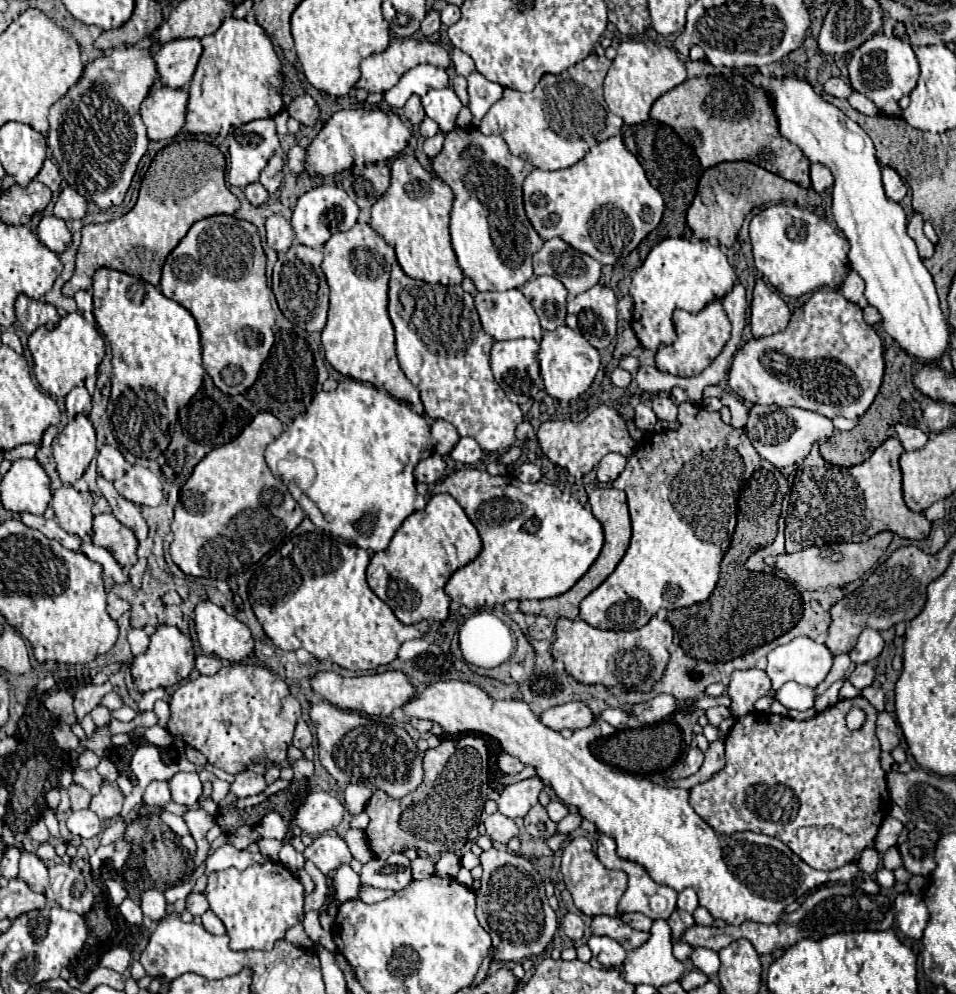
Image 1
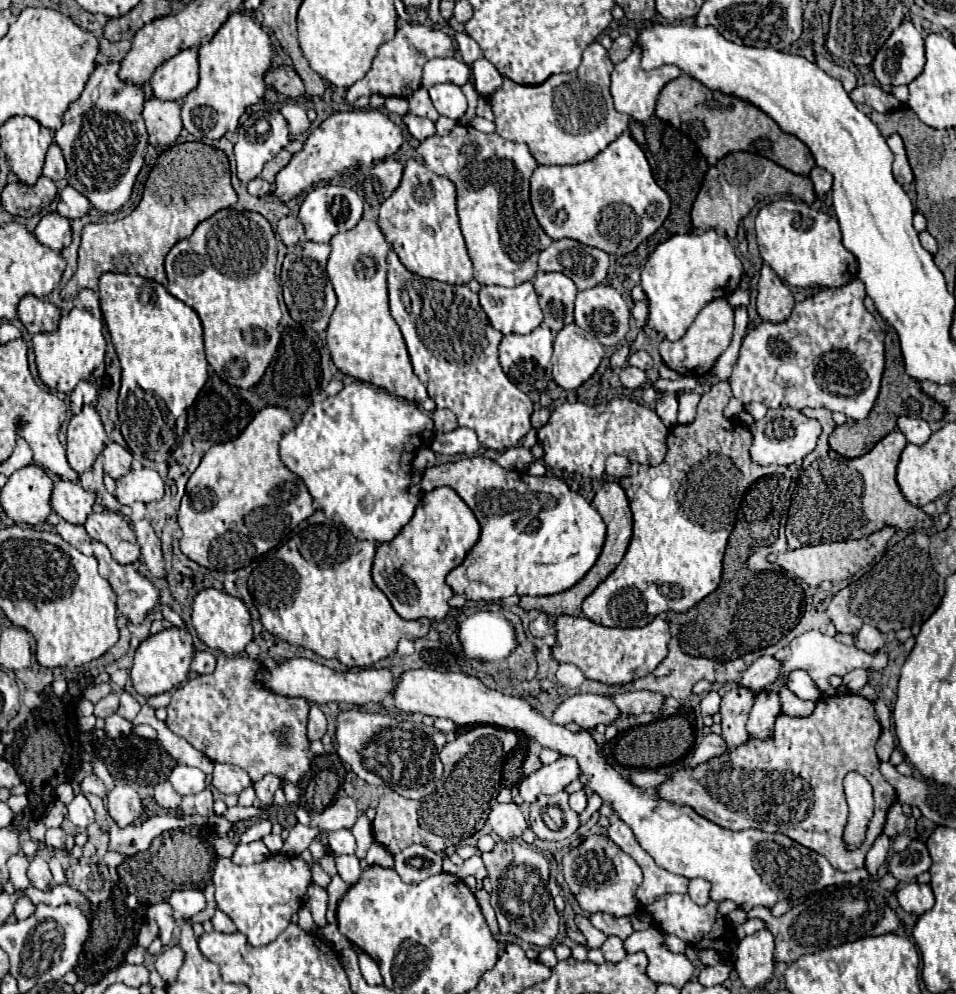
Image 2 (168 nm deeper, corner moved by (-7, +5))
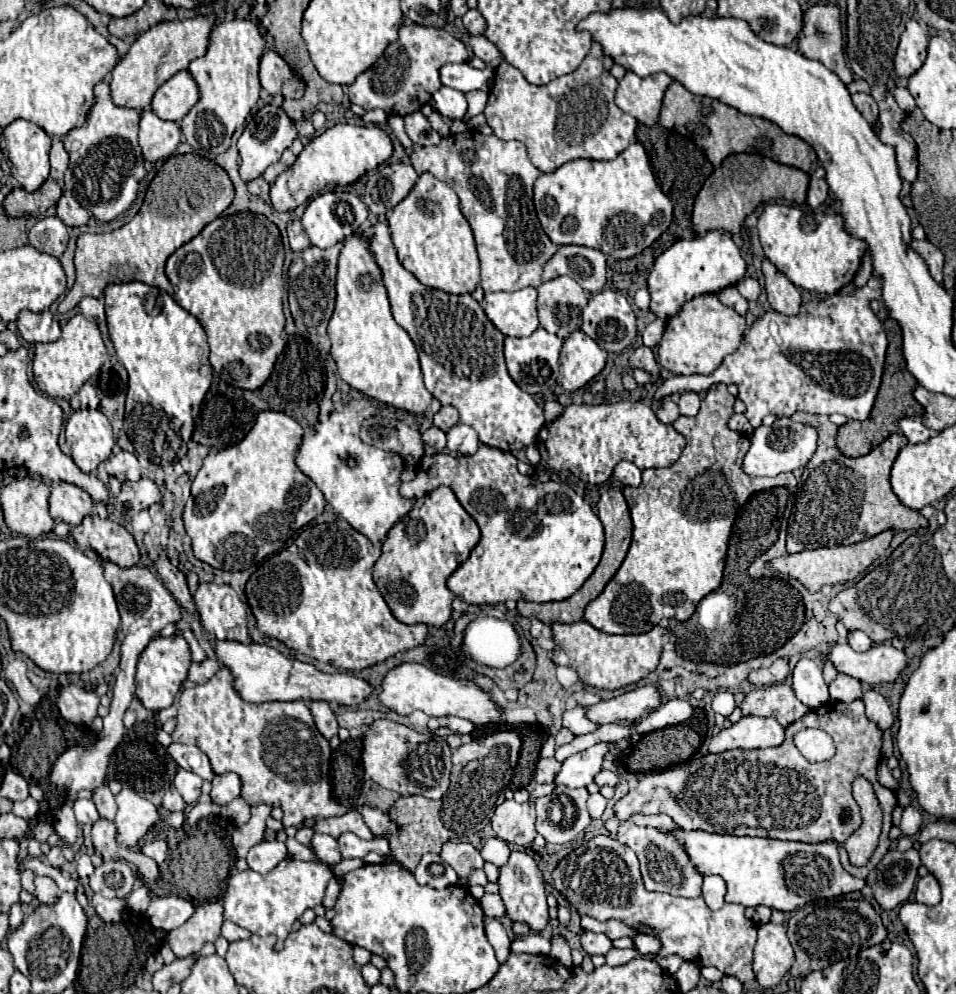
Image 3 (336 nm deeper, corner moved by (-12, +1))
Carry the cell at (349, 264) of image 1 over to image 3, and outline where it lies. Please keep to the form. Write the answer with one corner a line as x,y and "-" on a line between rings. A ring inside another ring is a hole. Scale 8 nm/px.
361,234
345,238
343,244
335,282
337,302
327,328
331,340
329,352
337,364
337,374
351,388
377,402
411,414
423,414
433,396
423,384
413,340
409,340
409,334
391,316
381,270
369,252
369,244

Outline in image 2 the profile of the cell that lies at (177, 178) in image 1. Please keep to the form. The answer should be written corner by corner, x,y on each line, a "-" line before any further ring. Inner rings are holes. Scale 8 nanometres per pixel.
184,142
174,144
166,152
162,152
150,170
150,176
144,186
142,200
138,208
134,208
132,214
128,214
122,220
116,222
102,222
102,224
86,224
82,230
82,244
78,250
78,270
72,276
72,280
62,288
62,298
74,298
78,290
90,288
98,292
98,278
104,272
126,272
126,274
140,274
144,278
150,278
154,282
160,282
166,286
166,272
164,272
164,258
170,252
170,248
178,242
188,238
194,228
216,214
222,208
232,208
236,204
238,196
230,184
230,162
228,156
214,146
208,146
204,142

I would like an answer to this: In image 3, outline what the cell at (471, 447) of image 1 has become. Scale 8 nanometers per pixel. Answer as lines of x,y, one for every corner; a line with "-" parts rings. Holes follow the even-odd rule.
455,424
453,428
449,428
447,432
447,450
451,454
475,454
479,448
479,438
477,432
467,426
467,424

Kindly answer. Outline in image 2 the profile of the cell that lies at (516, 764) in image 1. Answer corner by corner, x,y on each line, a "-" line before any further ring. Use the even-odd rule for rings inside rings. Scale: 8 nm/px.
532,744
532,746
528,748
526,758
524,758
524,762
522,762
522,772
524,772
524,776
536,772
536,770
542,766
540,760
538,760
538,752
540,752
540,746
534,746
534,744

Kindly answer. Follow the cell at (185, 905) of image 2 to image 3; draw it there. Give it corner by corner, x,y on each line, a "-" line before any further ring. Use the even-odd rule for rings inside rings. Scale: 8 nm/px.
179,896
151,898
149,908
147,908
147,918
155,928
171,932
177,926
181,926
187,918
191,918
193,912
195,912
195,904

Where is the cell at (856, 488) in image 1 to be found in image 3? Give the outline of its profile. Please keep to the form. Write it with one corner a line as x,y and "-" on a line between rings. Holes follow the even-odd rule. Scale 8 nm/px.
797,412
791,420
799,420
807,426
813,426
819,434
817,452
803,470
801,484
795,500
795,516
787,528
787,552
803,552
809,548
821,546
841,546
857,544
863,538
871,538
883,530
919,530
927,528
927,518
917,510
911,510
899,502
889,484
891,466
899,450
907,444
903,434
891,434
867,456
847,458
835,446
838,426
829,416

